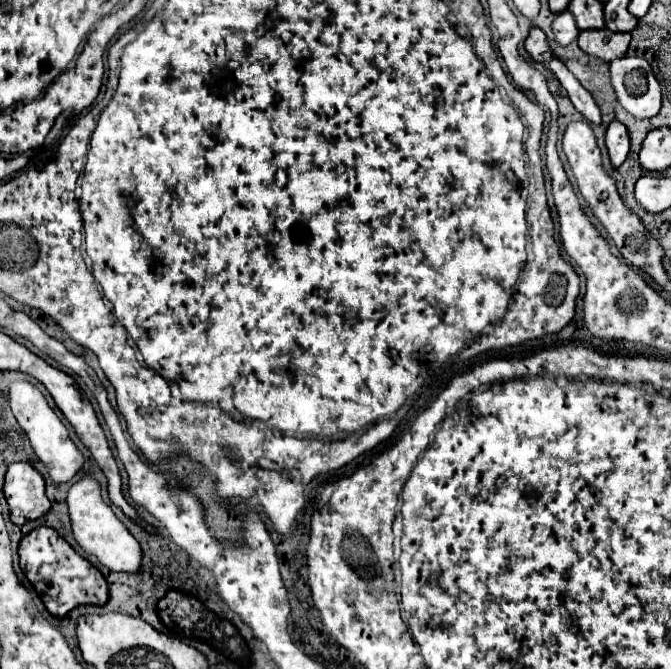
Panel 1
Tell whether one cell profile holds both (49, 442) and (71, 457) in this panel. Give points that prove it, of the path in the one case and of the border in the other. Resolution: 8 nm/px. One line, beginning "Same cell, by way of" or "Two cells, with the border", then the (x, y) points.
Same cell, by way of (60, 453)

